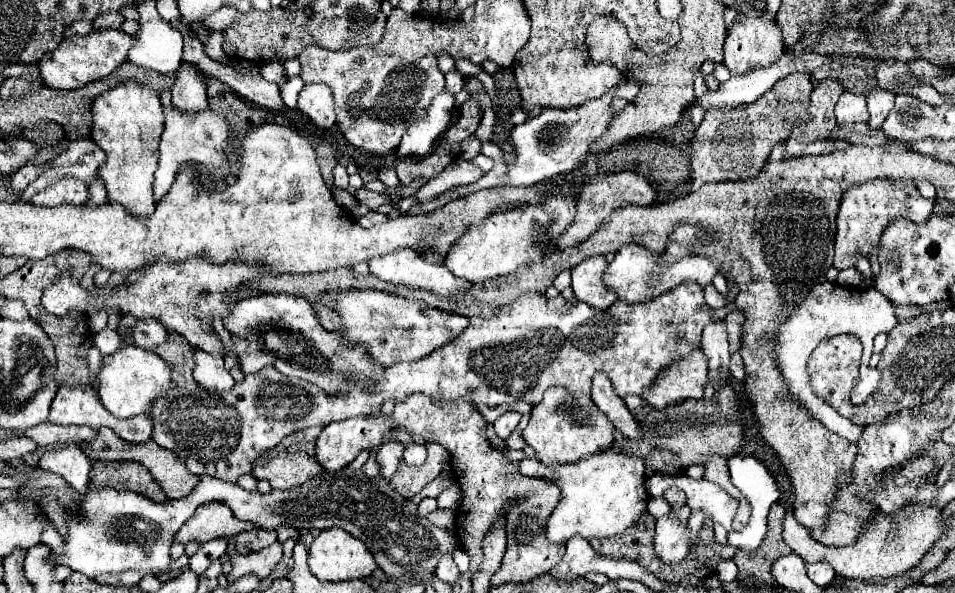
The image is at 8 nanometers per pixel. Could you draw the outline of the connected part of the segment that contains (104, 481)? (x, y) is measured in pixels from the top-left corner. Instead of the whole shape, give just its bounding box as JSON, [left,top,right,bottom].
[89,462,167,502]

